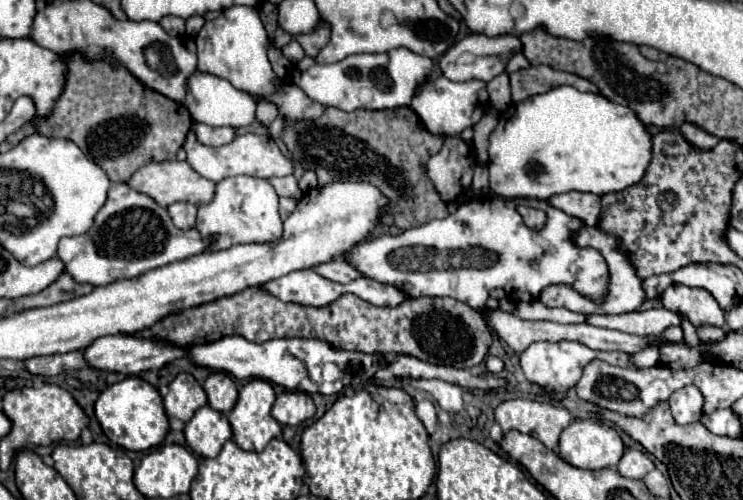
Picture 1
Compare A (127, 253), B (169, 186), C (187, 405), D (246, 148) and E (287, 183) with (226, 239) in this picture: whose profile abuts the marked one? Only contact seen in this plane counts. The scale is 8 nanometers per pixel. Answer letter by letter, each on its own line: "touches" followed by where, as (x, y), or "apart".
A: touches (206, 236)
B: touches (212, 196)
C: apart
D: touches (242, 174)
E: touches (274, 187)

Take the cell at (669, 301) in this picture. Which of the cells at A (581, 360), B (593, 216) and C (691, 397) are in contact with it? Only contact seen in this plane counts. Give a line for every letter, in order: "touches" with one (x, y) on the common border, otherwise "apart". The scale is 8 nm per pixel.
A: apart
B: apart
C: apart

